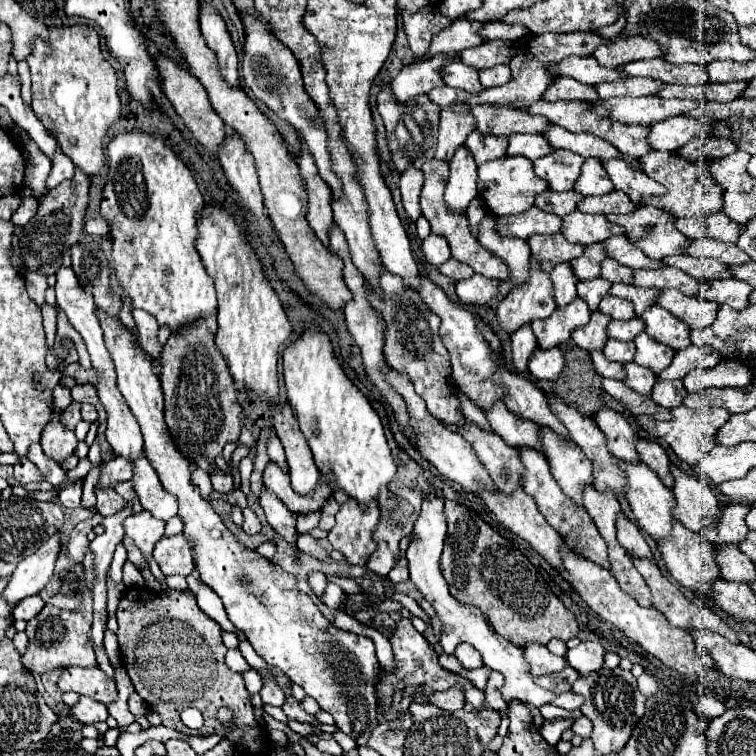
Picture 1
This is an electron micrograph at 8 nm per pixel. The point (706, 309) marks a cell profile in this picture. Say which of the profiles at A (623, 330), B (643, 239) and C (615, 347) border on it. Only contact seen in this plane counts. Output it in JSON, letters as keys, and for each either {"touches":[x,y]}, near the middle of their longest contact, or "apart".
{"A":"apart","B":"apart","C":"apart"}

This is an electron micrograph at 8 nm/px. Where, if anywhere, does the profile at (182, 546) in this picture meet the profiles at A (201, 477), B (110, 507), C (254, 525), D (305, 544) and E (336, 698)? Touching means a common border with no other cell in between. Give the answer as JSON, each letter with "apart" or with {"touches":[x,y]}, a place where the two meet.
{"A":"apart","B":"apart","C":"apart","D":"apart","E":{"touches":[192,550]}}

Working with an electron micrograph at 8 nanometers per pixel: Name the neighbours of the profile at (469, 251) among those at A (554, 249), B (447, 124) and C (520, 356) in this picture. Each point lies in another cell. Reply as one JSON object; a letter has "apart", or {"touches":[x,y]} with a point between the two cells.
{"A":"apart","B":{"touches":[442,159]},"C":"apart"}

